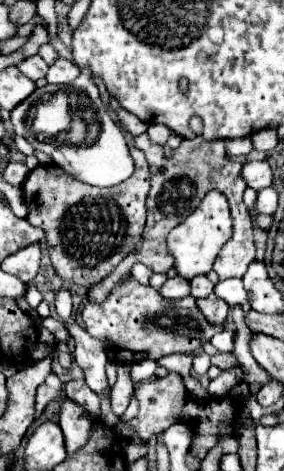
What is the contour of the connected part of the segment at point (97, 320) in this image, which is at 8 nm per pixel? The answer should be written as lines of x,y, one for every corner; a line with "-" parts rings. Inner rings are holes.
132,276
114,286
106,300
88,300
82,310
82,320
90,336
108,342
108,358
114,362
160,360
168,354
192,352
224,330
224,324
216,326
204,318
192,296
182,300
166,300
154,288
138,284

